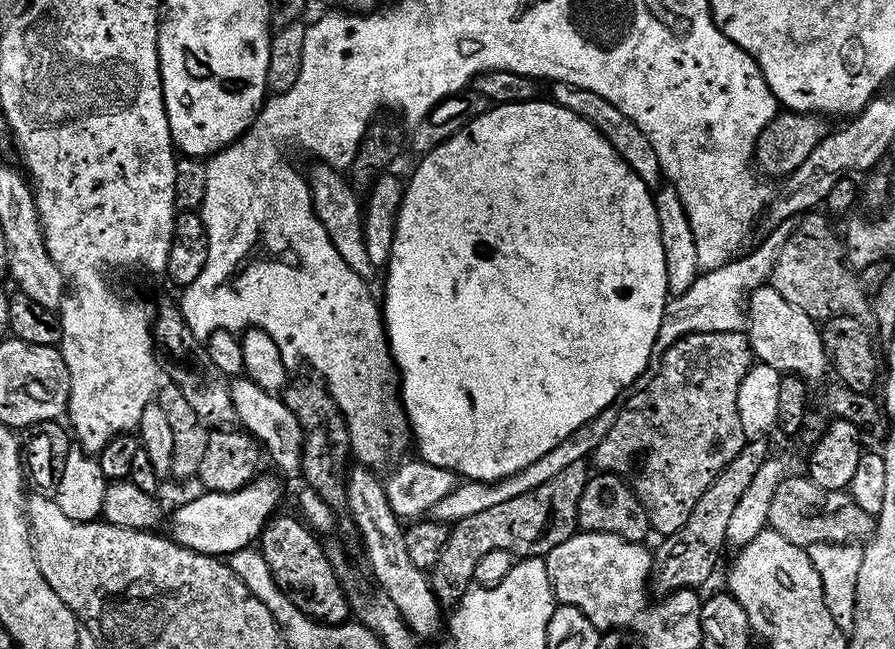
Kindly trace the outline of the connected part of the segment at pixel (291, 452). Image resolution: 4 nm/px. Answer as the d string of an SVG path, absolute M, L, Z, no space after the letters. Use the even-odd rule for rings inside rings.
M236 378L231 381L236 419L243 431L251 436L284 472L299 473L304 467L304 431L296 415L279 395L262 390L253 380Z

